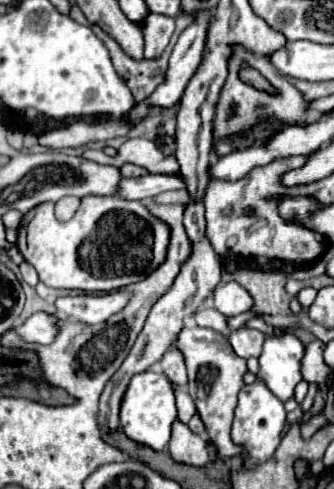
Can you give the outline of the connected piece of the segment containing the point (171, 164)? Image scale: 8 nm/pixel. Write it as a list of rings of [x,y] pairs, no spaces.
[[[142,137],[124,141],[116,157],[108,157],[106,153],[96,151],[96,149],[86,149],[82,157],[96,161],[96,163],[116,165],[116,167],[120,167],[122,163],[134,163],[134,165],[144,167],[150,173],[176,173],[180,169],[174,153],[166,155],[156,147],[156,143],[152,143],[150,139],[142,139]]]

